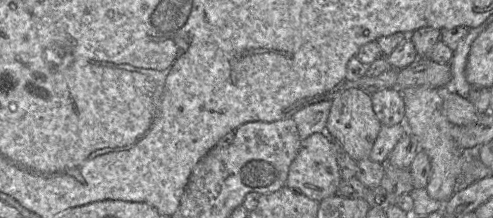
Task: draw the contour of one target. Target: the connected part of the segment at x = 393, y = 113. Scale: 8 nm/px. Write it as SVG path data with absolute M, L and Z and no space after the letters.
M388 88L375 92L371 96L373 111L384 126L403 124L405 104L402 92L398 88Z

